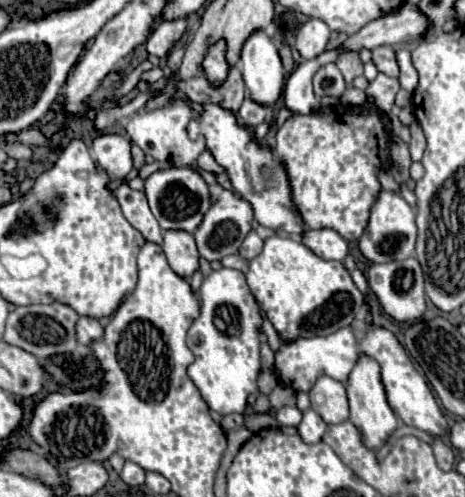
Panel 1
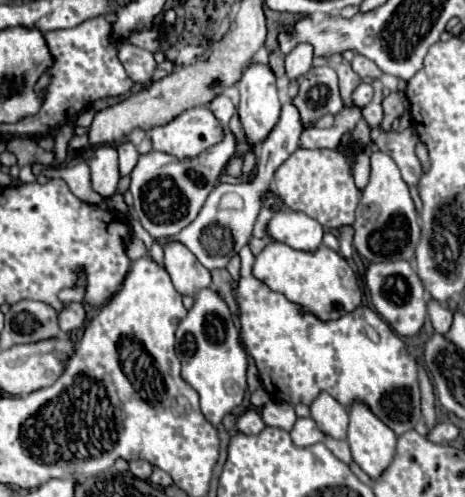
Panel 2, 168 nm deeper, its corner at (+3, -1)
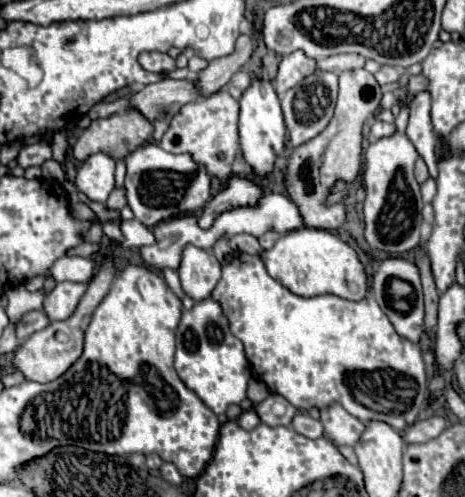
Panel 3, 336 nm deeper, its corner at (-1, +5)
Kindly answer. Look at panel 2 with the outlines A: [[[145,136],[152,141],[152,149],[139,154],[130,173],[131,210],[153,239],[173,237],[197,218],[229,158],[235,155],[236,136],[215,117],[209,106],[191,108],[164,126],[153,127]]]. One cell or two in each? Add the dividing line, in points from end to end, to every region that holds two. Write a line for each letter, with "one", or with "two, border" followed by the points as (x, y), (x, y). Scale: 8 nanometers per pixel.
A: two, border (224, 126), (224, 137), (193, 157), (179, 158), (169, 153), (152, 149)

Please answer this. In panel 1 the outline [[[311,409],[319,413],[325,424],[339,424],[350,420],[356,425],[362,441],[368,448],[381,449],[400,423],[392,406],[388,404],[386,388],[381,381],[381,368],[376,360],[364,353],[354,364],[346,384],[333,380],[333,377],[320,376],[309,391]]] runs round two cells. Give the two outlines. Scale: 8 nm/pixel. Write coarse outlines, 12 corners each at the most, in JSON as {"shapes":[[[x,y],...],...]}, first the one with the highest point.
{"shapes":[[[359,354],[345,388],[349,420],[381,449],[400,420],[380,364]],[[320,376],[309,391],[325,424],[349,420],[345,384]]]}

